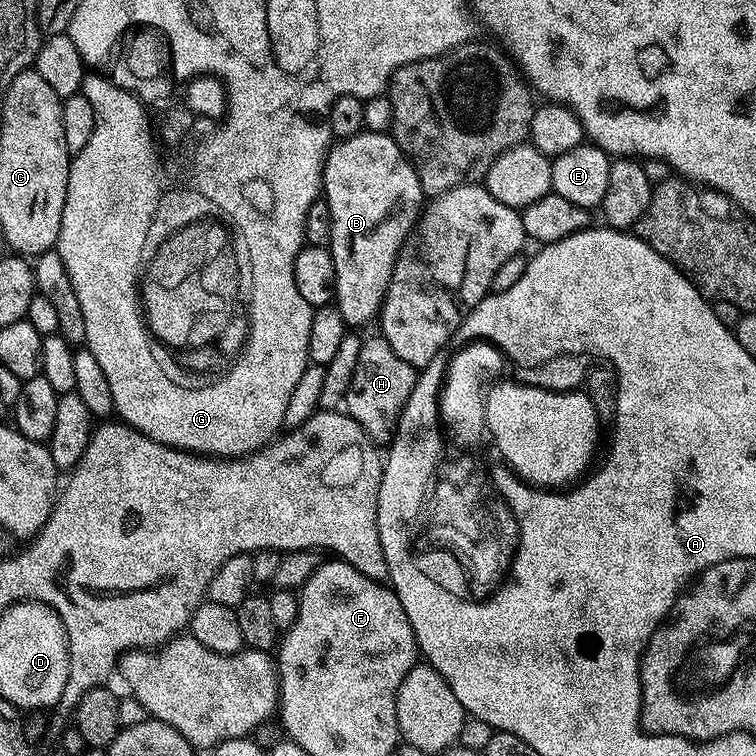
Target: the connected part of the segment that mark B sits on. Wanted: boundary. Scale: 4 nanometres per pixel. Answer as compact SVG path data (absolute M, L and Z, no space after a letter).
M359 132L345 140L336 140L324 157L322 198L328 203L332 219L330 251L336 275L334 306L349 326L364 324L379 313L392 277L392 267L400 247L404 245L416 221L422 215L426 197L418 182L418 174L404 152L388 132Z

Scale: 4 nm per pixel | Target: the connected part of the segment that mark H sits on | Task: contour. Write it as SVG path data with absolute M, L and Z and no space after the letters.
M373 334L364 340L362 350L358 350L358 366L354 366L354 378L350 378L350 390L346 390L344 395L343 407L346 409L348 416L366 430L366 434L374 442L391 441L392 433L396 431L396 423L400 421L402 410L410 398L418 379L417 369L410 366L410 362L402 362L394 350L390 350L390 342L386 342L384 337L379 334Z

